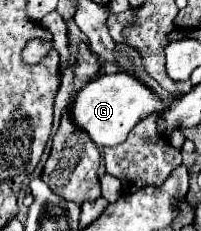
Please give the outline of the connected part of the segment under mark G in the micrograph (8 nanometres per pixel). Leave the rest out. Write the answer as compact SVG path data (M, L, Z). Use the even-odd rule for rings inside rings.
M118 72L102 74L94 78L88 86L84 86L84 90L74 96L68 112L72 114L72 122L76 122L76 126L84 130L96 146L118 146L140 120L144 120L152 112L164 110L166 106L168 102L160 100L158 94L144 86L140 80L132 78L130 74Z

